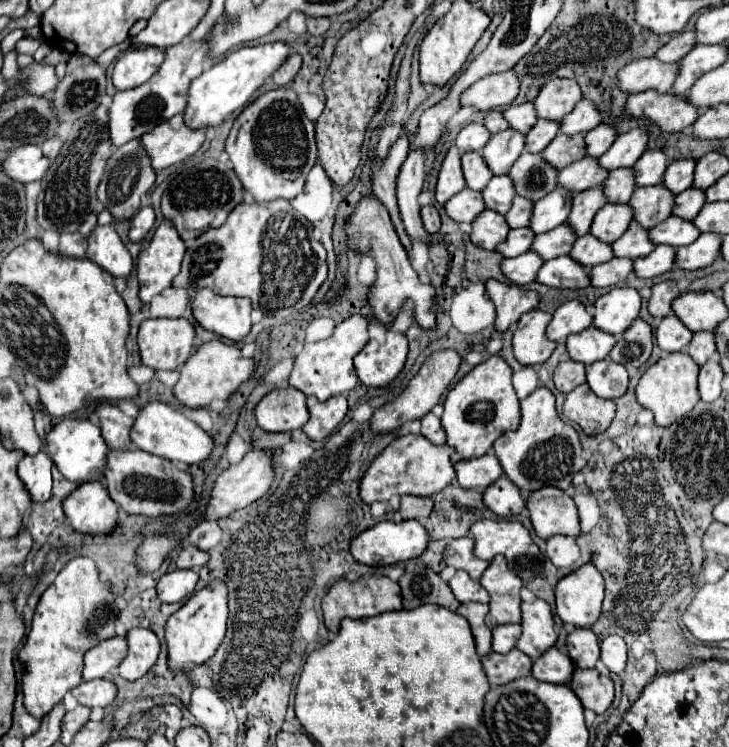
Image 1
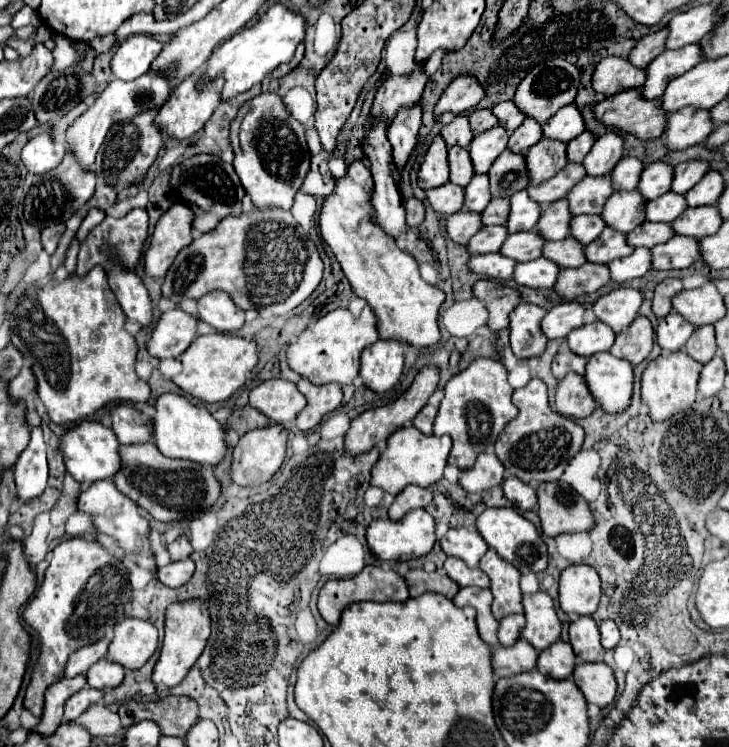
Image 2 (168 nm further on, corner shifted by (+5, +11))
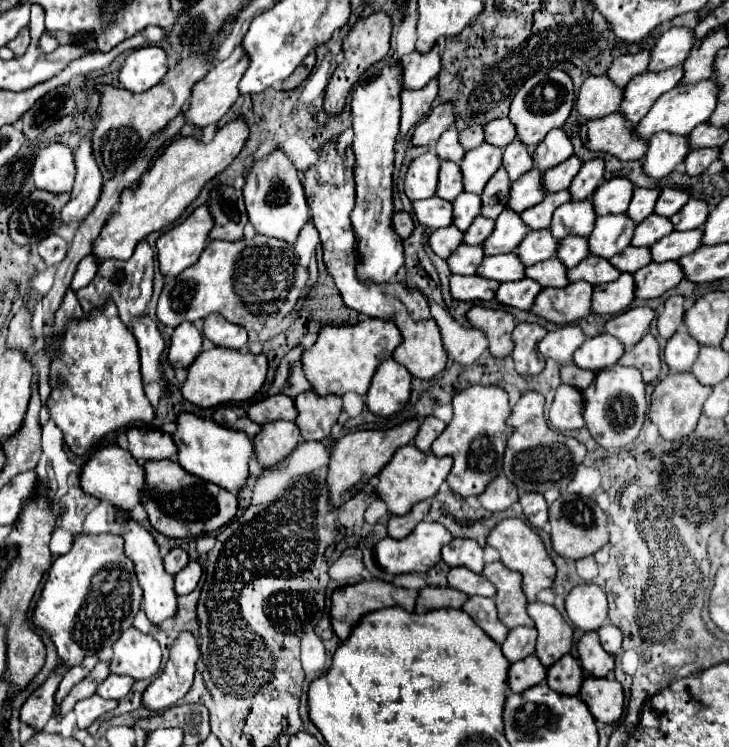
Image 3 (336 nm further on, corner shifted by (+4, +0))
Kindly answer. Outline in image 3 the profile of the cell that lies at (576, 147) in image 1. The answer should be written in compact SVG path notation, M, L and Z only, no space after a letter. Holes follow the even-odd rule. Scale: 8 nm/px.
M536 167L528 173L524 173L516 183L510 187L510 197L508 197L508 209L522 213L524 209L540 203L546 193L540 187L542 185L542 171L536 171Z

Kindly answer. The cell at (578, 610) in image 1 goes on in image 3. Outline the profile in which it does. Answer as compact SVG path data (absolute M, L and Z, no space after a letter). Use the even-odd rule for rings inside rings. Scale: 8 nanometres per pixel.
M594 583L576 585L566 597L566 613L582 631L598 631L608 615L606 593Z

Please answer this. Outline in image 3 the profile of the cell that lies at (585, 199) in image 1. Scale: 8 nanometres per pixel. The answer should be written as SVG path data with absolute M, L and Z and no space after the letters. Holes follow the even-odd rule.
M548 229L530 231L524 237L524 241L518 245L516 255L518 255L520 263L524 263L524 267L530 267L534 263L554 257L556 249L558 249L558 241L552 237L552 233Z

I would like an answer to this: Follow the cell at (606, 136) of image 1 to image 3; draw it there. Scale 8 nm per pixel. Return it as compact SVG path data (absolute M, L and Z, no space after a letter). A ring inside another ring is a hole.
M572 155L564 163L552 167L550 171L544 171L542 173L542 181L544 181L542 189L544 189L544 193L556 193L556 191L568 189L568 185L572 183L574 175L580 169L580 165L582 165L582 161L576 155Z

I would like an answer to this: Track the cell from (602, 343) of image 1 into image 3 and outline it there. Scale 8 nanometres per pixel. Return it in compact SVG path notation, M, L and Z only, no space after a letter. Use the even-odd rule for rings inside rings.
M604 333L592 339L586 339L584 345L574 353L574 363L582 369L590 369L598 373L604 367L618 363L622 353L624 353L624 345L616 341L612 335Z

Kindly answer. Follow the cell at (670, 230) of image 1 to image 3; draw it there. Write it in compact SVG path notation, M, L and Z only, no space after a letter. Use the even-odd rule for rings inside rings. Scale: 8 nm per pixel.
M626 247L620 255L614 255L610 263L620 271L620 273L636 273L638 269L646 267L652 261L650 249L648 247Z

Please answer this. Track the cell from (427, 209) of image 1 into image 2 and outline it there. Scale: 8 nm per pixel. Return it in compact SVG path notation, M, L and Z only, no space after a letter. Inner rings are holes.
M415 196L409 198L405 204L405 210L407 210L407 224L411 228L419 226L425 220L425 204L419 198L415 198Z

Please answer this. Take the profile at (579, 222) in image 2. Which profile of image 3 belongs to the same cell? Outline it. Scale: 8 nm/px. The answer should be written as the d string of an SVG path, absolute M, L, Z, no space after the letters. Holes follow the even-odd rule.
M586 237L562 239L558 243L556 257L560 259L560 263L564 263L566 269L576 267L576 263L580 263L584 257L588 257L588 241L586 241Z

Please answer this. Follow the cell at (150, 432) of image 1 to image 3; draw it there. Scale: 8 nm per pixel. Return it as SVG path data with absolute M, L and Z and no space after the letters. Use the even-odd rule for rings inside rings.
M182 413L178 417L178 429L174 433L174 443L178 445L178 463L192 475L208 479L226 491L238 493L250 477L250 457L252 443L244 431L232 431L218 425L212 419L202 419L192 413Z

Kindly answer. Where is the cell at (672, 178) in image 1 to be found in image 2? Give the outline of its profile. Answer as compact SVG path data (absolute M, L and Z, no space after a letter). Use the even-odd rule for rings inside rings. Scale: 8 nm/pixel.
M655 162L647 164L639 182L639 192L643 194L645 200L655 200L663 196L665 192L671 190L671 176L673 176L673 166L667 162Z

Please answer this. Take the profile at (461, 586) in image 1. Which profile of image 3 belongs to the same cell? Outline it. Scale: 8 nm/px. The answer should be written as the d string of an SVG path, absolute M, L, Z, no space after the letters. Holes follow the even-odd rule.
M454 567L448 571L448 585L466 593L466 595L484 595L484 597L494 597L496 587L482 575L472 573L466 567Z

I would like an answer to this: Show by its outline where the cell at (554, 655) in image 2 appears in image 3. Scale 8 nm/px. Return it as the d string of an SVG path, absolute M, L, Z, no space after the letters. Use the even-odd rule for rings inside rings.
M564 655L558 663L554 663L548 669L546 677L548 685L564 695L578 695L584 679L586 679L584 669L580 667L580 661L574 659L572 655Z

